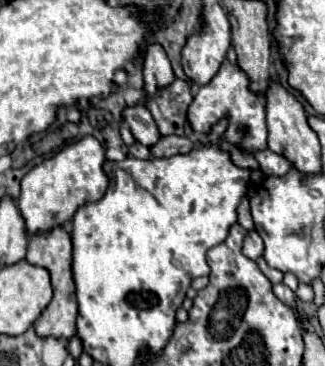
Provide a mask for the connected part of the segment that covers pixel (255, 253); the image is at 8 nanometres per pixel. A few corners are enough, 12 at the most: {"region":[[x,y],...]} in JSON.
{"region":[[255,230],[243,240],[243,254],[257,260],[263,254],[263,240]]}

